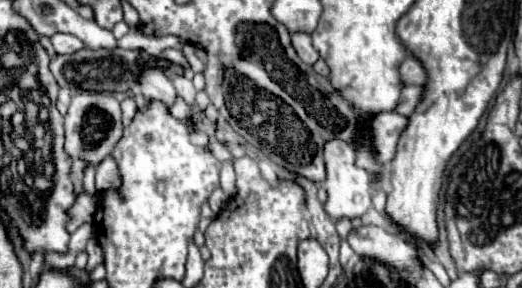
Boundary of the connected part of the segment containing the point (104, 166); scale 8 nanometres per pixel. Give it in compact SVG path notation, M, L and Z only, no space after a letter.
M105 157L97 165L97 191L105 189L117 189L119 187L119 175L117 175L117 165L113 157Z

